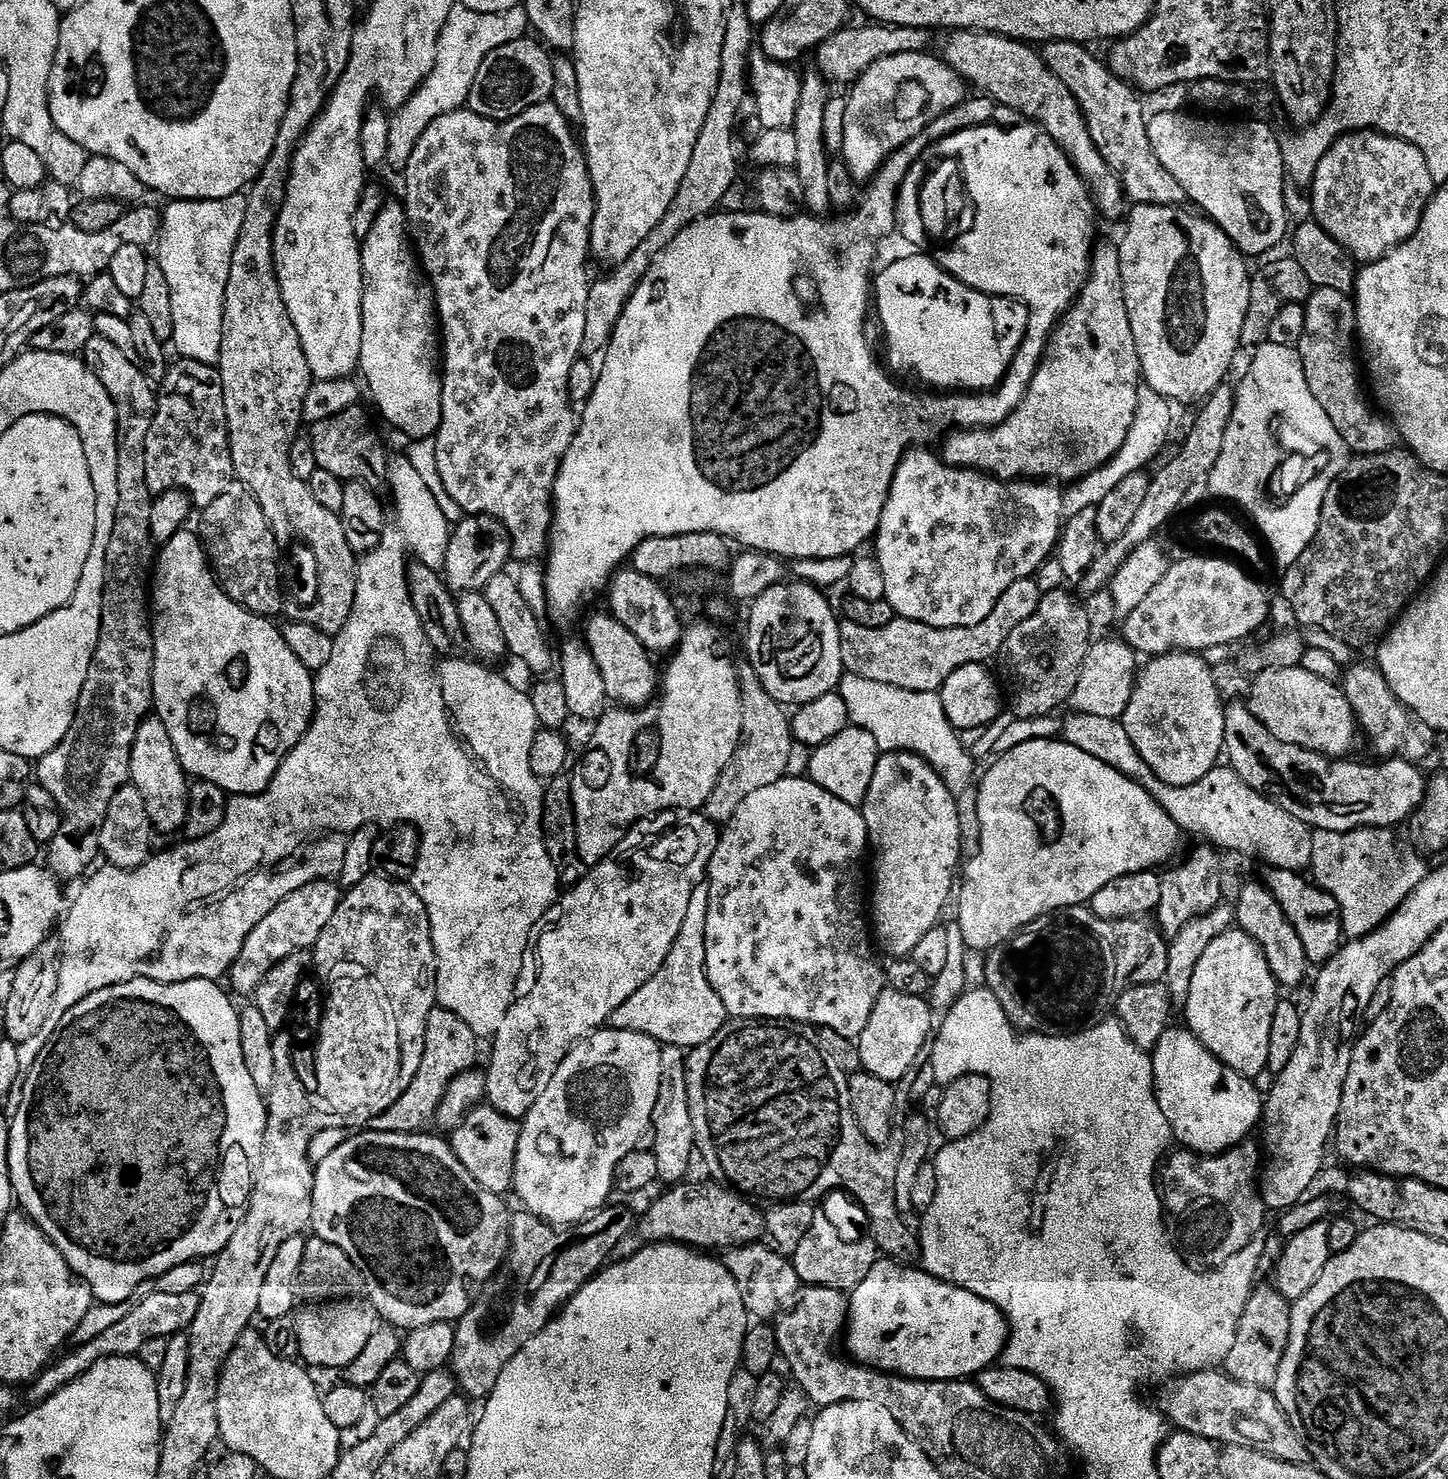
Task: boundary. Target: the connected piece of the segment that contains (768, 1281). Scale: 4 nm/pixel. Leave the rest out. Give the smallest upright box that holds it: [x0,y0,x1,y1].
[722,1242,802,1322]

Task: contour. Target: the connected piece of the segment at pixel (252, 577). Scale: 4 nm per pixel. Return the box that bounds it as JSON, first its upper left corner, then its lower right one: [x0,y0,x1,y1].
[198,482,286,618]

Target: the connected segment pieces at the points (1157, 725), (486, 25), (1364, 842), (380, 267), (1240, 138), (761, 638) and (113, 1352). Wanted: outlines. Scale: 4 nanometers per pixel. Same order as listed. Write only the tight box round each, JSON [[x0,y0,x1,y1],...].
[[1122,652,1226,786],[387,7,530,174],[1310,828,1430,937],[359,202,444,441],[1148,112,1290,257],[747,582,846,706],[27,1291,201,1405]]

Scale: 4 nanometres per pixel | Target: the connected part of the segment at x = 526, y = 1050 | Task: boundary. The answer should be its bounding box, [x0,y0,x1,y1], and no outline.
[484,815,721,1121]

